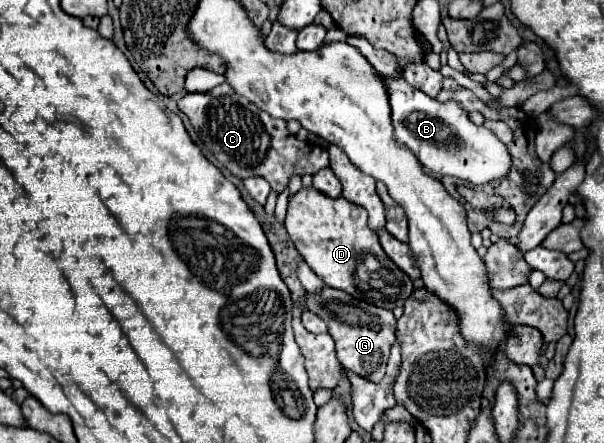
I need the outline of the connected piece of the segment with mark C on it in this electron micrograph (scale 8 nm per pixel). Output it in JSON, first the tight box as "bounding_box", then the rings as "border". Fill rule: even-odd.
{"bounding_box":[178,84,328,192],"border":[[[220,84],[208,92],[188,92],[178,100],[178,108],[190,118],[208,150],[238,178],[262,176],[270,182],[272,190],[282,192],[288,186],[292,174],[314,174],[328,166],[328,154],[320,146],[294,144],[286,136],[292,136],[284,120],[276,120],[246,98],[238,96],[230,84]]]}

